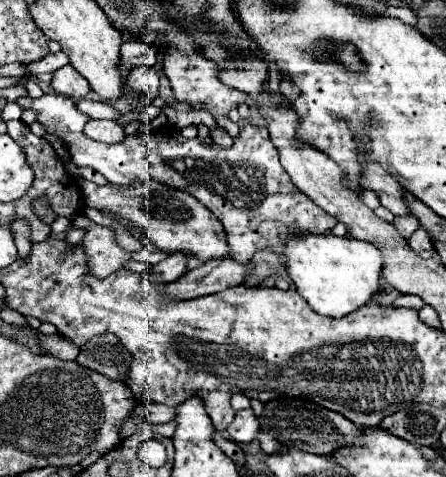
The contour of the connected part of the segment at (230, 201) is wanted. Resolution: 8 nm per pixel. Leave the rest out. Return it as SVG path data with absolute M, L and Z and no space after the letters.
M27 95L17 99L17 105L23 111L33 109L45 131L61 137L71 153L73 163L99 171L109 183L135 185L141 181L161 181L163 185L171 185L173 189L193 195L223 223L231 257L239 263L251 261L253 255L263 247L281 255L287 235L293 229L325 233L337 225L335 217L319 209L291 183L287 171L279 163L279 151L273 147L265 127L241 123L239 135L233 139L231 149L221 149L217 143L201 143L197 137L185 139L179 129L169 125L157 133L139 137L129 135L117 145L105 145L89 139L83 133L83 125L89 121L89 117L81 113L75 101L65 95L43 95L39 99Z

